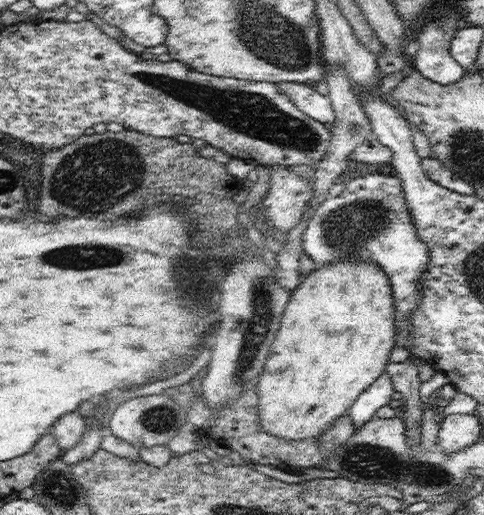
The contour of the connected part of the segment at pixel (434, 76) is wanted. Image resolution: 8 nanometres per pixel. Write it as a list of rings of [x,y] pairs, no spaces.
[[[456,16],[430,20],[417,37],[418,51],[412,65],[431,81],[449,85],[463,77],[466,68],[451,55],[450,45],[458,30]]]

